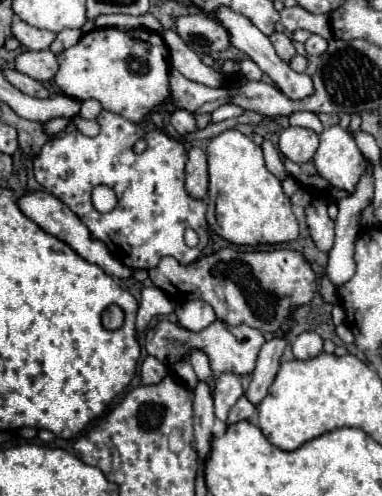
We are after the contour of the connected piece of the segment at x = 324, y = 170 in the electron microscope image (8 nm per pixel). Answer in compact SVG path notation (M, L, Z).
M340 126L324 128L320 134L320 146L314 154L314 164L322 178L346 192L354 192L360 176L366 172L362 152L348 130Z

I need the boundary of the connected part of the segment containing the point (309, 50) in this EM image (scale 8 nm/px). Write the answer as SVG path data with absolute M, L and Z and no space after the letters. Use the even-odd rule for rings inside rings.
M312 34L312 36L304 42L304 46L306 46L306 54L308 54L308 56L314 56L314 54L322 54L328 44L326 44L326 40L324 40L322 36Z

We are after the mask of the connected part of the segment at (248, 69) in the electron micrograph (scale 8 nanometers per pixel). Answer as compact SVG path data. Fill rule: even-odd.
M250 58L240 60L240 70L242 70L242 76L244 76L246 80L260 80L260 78L262 78L262 72L260 72L258 64L252 62Z

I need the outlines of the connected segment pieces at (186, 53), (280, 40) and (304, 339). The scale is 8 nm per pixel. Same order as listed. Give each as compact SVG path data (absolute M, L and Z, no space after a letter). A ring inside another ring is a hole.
M166 30L162 34L168 50L170 50L170 62L172 66L184 74L188 80L192 82L198 82L198 84L204 84L204 86L210 86L210 88L220 88L224 84L224 76L212 68L212 66L206 66L202 62L202 58L192 52L176 32L172 30Z
M274 32L274 34L270 36L270 40L272 40L274 48L276 48L276 54L278 54L284 62L290 62L292 56L296 54L296 50L294 50L294 46L292 46L292 40L286 38L282 32Z
M302 332L292 344L292 352L298 360L310 360L322 352L322 338L316 332Z

